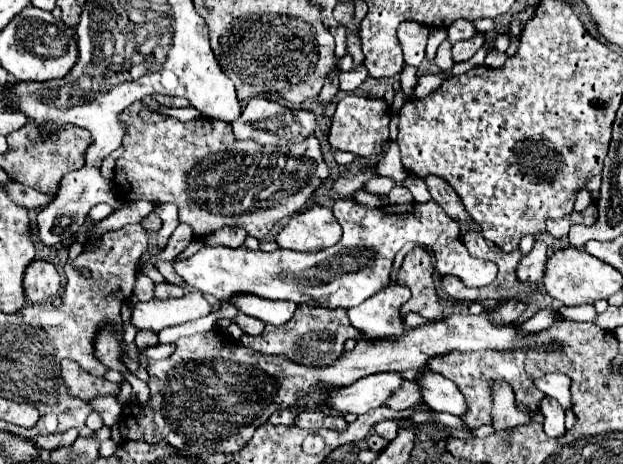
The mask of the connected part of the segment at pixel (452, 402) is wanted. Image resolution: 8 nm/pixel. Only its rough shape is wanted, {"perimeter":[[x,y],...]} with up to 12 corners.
{"perimeter":[[444,375],[416,377],[422,401],[434,411],[464,415],[464,397]]}

